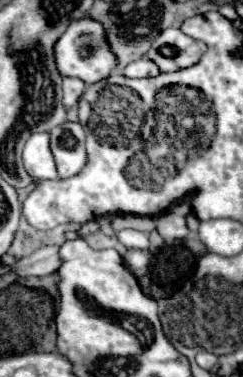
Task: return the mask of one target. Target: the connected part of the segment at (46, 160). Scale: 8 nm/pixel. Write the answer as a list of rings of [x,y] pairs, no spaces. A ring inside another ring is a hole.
[[[47,133],[31,135],[31,139],[25,143],[25,149],[23,149],[23,163],[25,163],[27,173],[37,181],[59,177],[51,149],[49,149]]]

